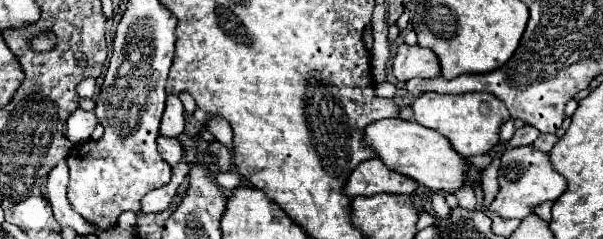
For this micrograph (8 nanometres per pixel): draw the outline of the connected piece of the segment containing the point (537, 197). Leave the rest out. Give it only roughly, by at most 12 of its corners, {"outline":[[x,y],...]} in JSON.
{"outline":[[506,150],[488,212],[522,220],[566,190],[548,154]]}

